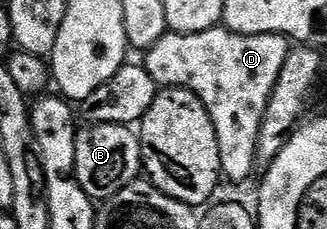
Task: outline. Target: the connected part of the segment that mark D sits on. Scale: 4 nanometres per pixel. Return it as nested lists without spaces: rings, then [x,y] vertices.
[[[217,27],[210,31],[202,31],[198,35],[182,35],[181,33],[167,32],[143,54],[142,64],[146,72],[150,75],[150,79],[156,81],[157,86],[166,89],[188,89],[194,95],[198,95],[198,99],[202,101],[202,107],[206,107],[206,111],[210,115],[210,123],[214,123],[214,131],[218,135],[218,159],[220,160],[220,171],[225,178],[228,177],[232,181],[244,181],[251,175],[252,169],[256,164],[256,147],[258,145],[258,131],[262,125],[262,115],[265,114],[266,107],[270,101],[270,95],[274,89],[274,83],[278,81],[278,75],[282,73],[282,63],[286,61],[286,55],[290,48],[289,38],[284,37],[280,33],[267,33],[266,35],[242,35],[235,33],[223,27]]]

